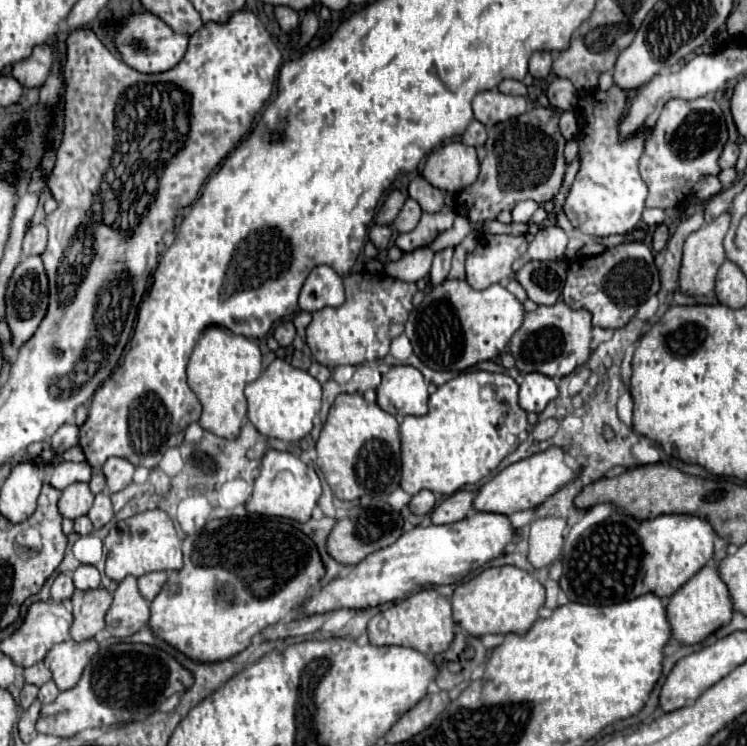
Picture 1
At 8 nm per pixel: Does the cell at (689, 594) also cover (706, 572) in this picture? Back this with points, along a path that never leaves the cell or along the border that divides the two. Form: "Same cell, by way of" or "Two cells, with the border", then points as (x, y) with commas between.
Same cell, by way of (697, 583)

